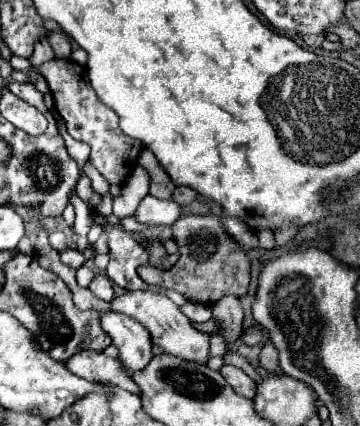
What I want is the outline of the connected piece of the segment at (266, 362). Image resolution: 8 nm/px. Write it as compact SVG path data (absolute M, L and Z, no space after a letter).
M268 340L268 342L262 346L260 364L262 364L262 368L266 368L268 372L278 372L278 370L280 370L280 366L278 366L278 350L276 350L276 346L272 344L272 340Z

